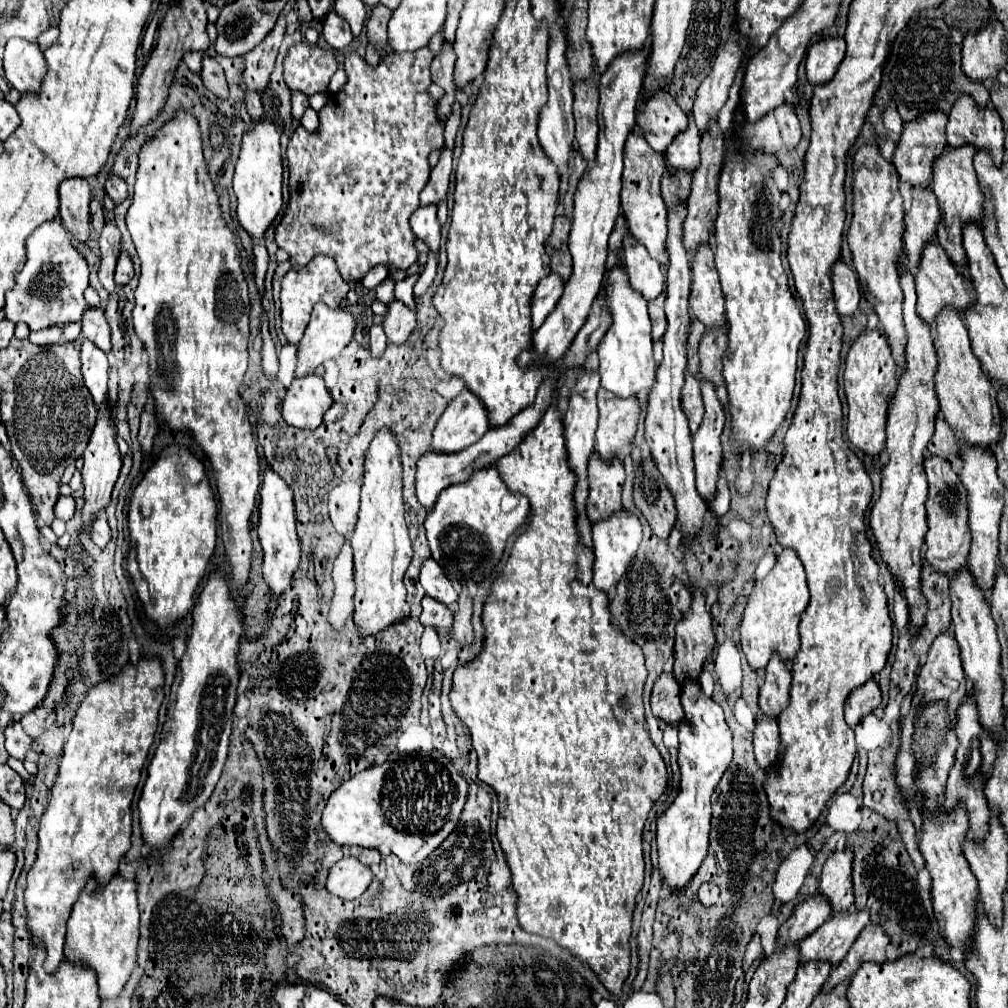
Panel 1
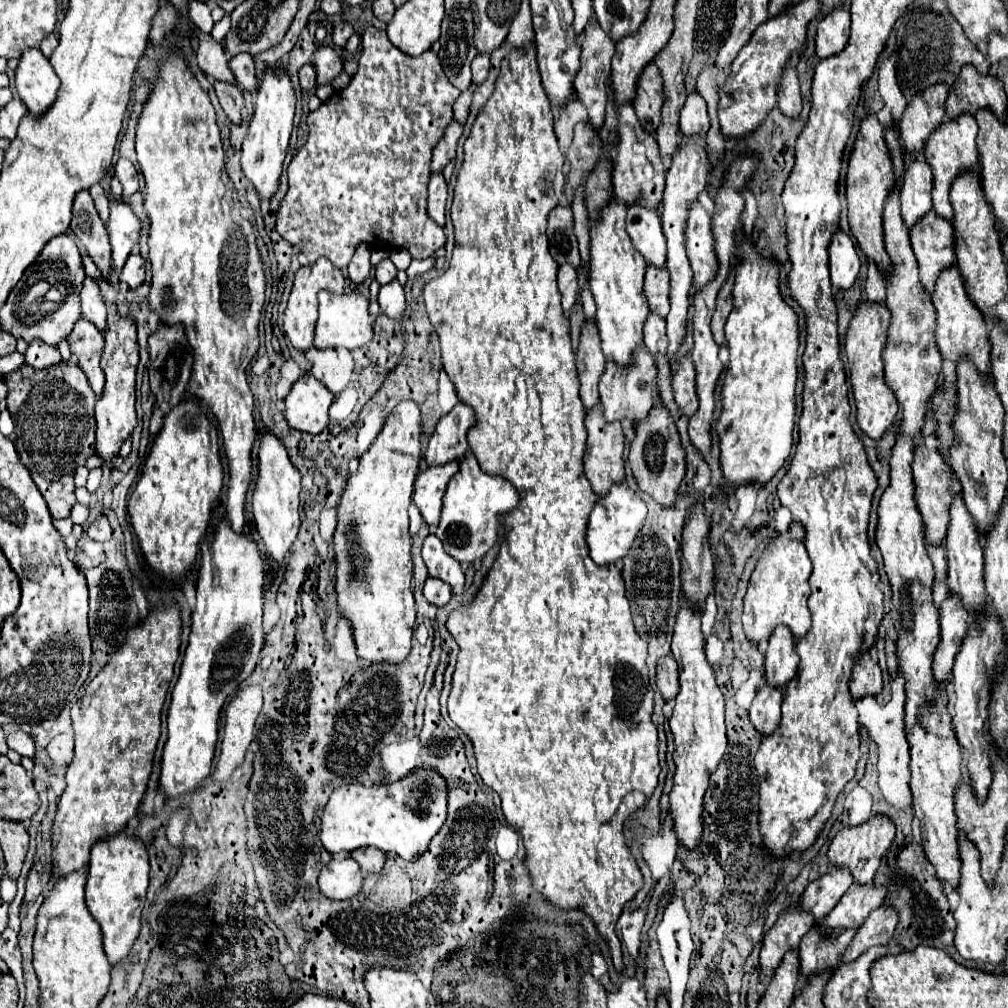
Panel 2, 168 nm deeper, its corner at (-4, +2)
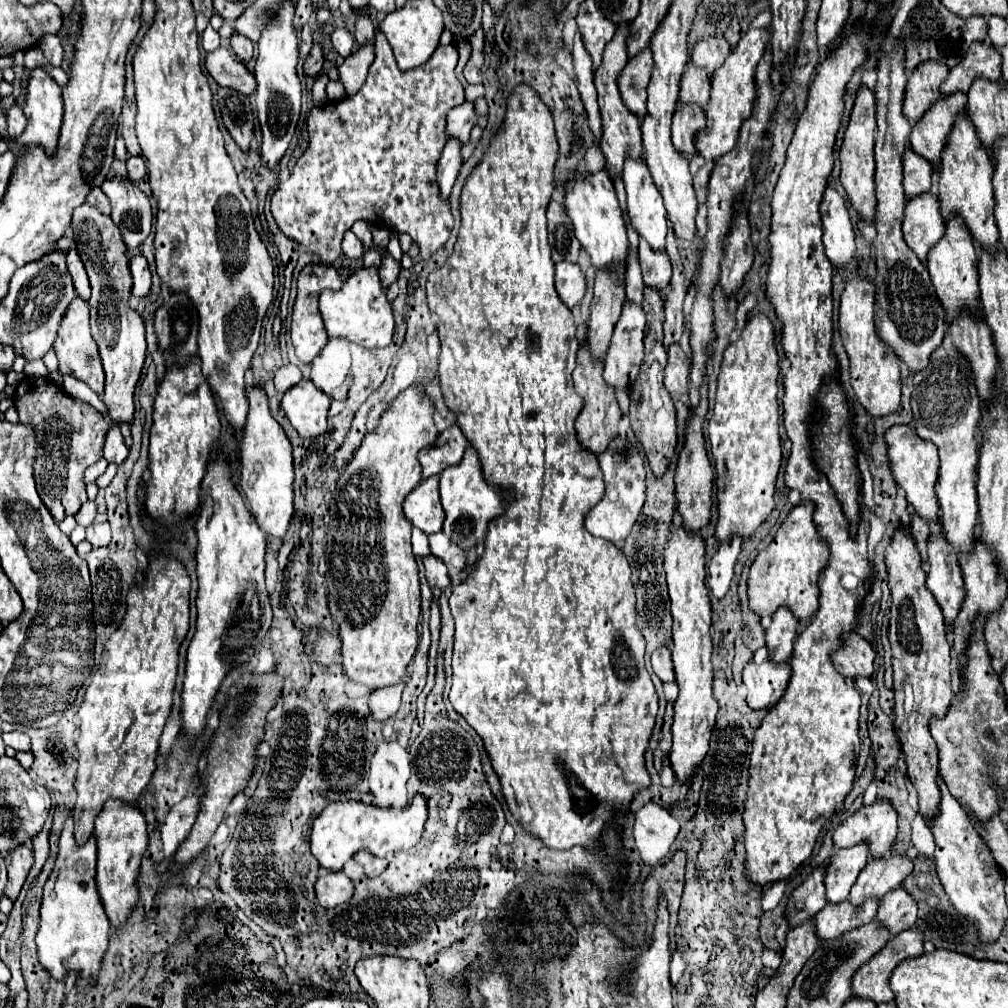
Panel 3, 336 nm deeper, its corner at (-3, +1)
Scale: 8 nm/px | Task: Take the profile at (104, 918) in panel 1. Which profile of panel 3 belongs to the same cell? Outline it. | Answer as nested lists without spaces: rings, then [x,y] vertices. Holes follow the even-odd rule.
[[[108,800],[102,812],[96,816],[94,824],[96,824],[94,836],[98,842],[98,868],[96,868],[98,892],[112,926],[122,926],[138,900],[136,878],[138,878],[142,854],[148,846],[146,818],[140,812],[138,804],[124,800]]]

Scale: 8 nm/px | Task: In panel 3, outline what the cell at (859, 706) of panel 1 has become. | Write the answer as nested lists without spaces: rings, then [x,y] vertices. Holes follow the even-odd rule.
[[[856,632],[842,634],[842,648],[830,654],[834,668],[850,680],[858,676],[870,678],[874,672],[874,656],[870,642]]]

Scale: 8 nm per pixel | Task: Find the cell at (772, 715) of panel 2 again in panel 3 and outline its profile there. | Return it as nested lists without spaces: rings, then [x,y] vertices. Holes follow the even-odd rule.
[[[766,658],[762,664],[754,664],[754,660],[750,660],[742,670],[742,680],[748,688],[748,706],[754,710],[772,708],[782,698],[790,672],[792,668],[788,662],[776,664]]]

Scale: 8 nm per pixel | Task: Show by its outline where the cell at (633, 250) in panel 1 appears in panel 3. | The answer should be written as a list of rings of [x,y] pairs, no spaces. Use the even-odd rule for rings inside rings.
[[[642,158],[626,160],[622,180],[628,192],[628,214],[636,232],[654,248],[664,250],[666,208]]]

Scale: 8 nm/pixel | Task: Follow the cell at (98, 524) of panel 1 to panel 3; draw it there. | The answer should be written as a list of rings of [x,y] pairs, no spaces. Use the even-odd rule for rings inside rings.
[[[108,522],[90,524],[90,526],[86,528],[86,540],[88,540],[94,548],[100,548],[100,546],[110,544],[110,524],[108,524]]]

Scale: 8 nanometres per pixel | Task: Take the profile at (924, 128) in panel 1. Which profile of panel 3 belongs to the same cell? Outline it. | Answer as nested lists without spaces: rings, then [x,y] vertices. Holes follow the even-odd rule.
[[[928,60],[920,64],[908,78],[906,98],[904,98],[904,116],[910,124],[916,124],[922,114],[940,98],[940,84],[948,76],[946,64],[936,64]]]

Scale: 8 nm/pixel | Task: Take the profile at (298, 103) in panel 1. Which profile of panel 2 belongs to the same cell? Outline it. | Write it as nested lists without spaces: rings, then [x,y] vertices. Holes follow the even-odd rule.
[[[307,63],[299,69],[299,85],[303,89],[303,93],[313,93],[317,83],[315,83],[315,73],[313,73],[313,67]]]

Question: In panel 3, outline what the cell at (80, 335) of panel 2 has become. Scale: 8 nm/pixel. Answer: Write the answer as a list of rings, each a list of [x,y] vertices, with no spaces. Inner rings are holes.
[[[74,296],[74,304],[70,304],[70,308],[66,310],[66,316],[62,318],[62,324],[58,328],[58,338],[60,338],[60,342],[54,342],[54,350],[56,350],[56,356],[60,362],[60,372],[86,382],[96,394],[102,394],[104,392],[102,360],[98,356],[98,346],[90,334],[88,304],[80,296]]]

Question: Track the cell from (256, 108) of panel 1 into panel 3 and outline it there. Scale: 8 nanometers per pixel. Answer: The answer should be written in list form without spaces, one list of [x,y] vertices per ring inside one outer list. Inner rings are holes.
[[[234,32],[234,34],[232,34],[232,50],[236,52],[238,58],[242,58],[244,62],[250,62],[252,52],[254,52],[254,44],[252,44],[250,38]]]

